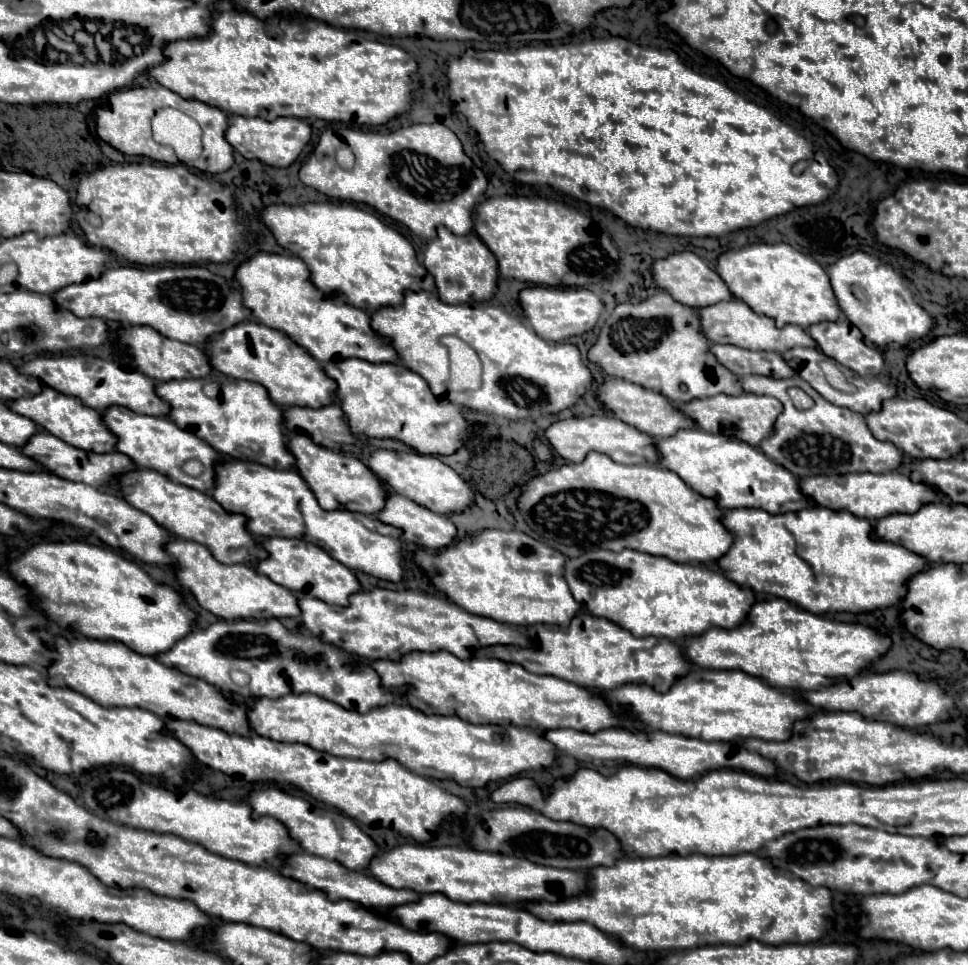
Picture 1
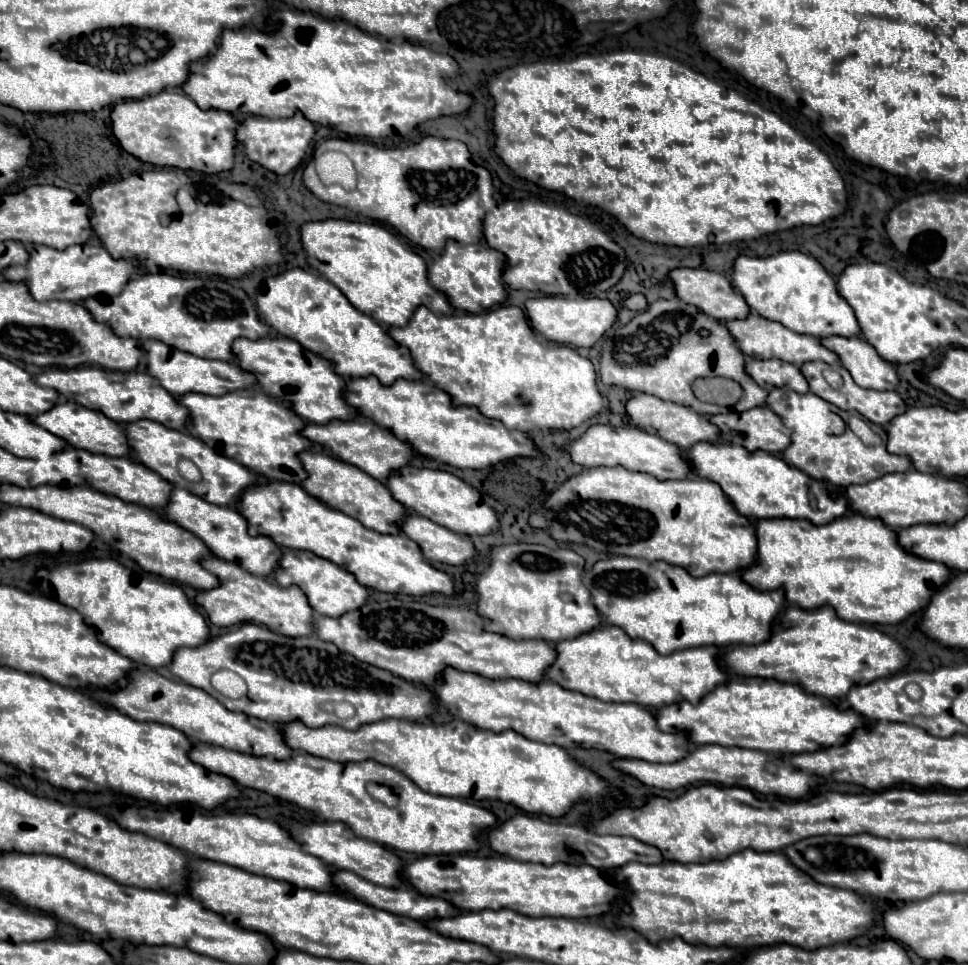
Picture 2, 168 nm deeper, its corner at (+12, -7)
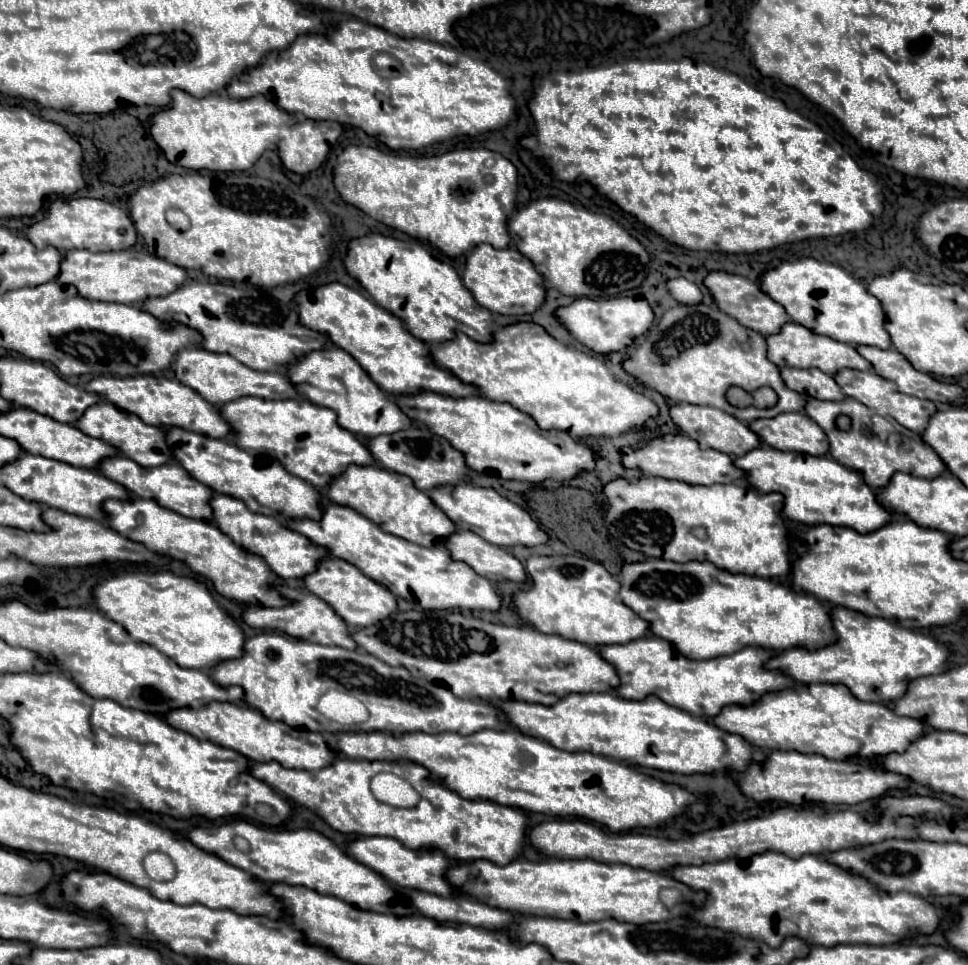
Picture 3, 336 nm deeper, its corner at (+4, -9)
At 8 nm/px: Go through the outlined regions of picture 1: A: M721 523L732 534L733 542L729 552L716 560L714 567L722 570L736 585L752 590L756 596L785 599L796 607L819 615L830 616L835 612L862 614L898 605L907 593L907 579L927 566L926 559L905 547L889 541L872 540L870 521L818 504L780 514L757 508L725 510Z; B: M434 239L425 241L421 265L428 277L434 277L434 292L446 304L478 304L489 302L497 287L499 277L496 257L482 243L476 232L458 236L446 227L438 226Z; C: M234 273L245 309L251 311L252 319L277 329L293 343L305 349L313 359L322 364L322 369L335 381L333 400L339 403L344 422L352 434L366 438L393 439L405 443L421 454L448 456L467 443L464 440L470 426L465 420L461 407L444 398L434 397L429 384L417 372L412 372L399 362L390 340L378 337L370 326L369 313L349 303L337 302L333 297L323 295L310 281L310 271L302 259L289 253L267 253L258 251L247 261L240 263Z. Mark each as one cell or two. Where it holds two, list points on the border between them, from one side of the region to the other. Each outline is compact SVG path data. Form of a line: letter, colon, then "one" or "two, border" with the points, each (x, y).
A: one
B: one
C: two, border (398, 362), (369, 362), (356, 356), (348, 356), (337, 360), (328, 360), (322, 364)

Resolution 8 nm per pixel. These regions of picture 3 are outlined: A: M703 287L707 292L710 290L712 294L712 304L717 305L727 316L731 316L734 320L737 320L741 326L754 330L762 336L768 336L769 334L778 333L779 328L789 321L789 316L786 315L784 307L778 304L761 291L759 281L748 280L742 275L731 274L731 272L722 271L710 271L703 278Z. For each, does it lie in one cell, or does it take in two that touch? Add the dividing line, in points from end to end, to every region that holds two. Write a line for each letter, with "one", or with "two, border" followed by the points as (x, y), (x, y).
A: one

